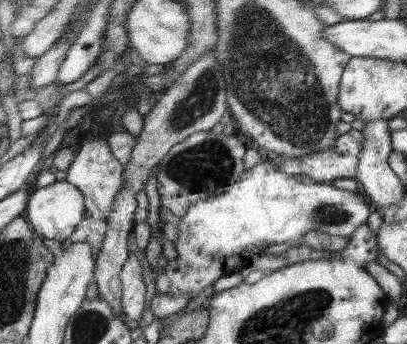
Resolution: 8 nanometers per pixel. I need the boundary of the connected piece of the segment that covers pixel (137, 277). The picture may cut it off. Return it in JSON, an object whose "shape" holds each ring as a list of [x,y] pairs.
{"shape":[[[130,252],[119,275],[122,284],[122,312],[133,320],[141,320],[145,310],[145,282],[141,260]]]}

